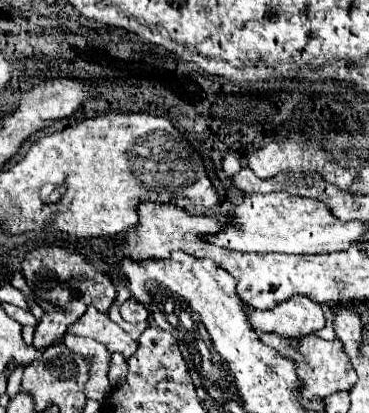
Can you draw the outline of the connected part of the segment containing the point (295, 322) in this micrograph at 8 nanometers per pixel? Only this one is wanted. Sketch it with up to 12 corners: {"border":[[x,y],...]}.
{"border":[[295,296],[275,310],[249,308],[255,330],[297,340],[325,328],[323,308]]}

